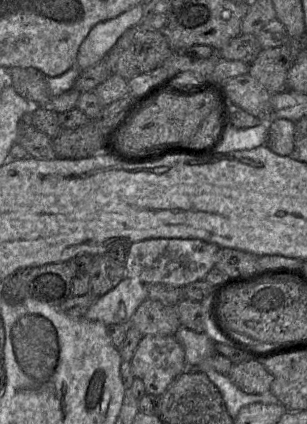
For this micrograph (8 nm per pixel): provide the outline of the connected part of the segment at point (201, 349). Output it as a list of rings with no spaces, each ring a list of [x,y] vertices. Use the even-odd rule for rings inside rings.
[[[180,326],[174,337],[184,349],[187,368],[199,368],[204,359],[216,354],[214,345],[218,338],[210,333],[195,332]]]

